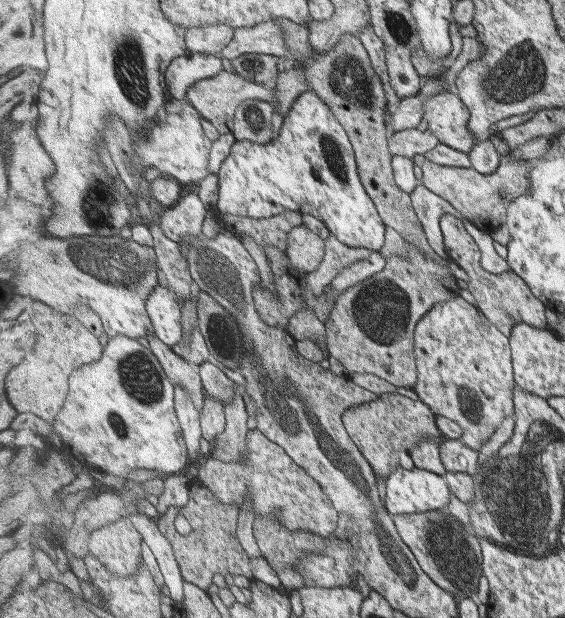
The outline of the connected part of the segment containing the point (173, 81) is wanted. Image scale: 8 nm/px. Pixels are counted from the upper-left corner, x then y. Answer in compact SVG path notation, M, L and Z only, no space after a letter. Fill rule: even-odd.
M189 52L185 56L177 56L165 65L163 80L169 96L183 100L186 99L189 88L201 80L219 75L223 68L225 64L221 55Z

